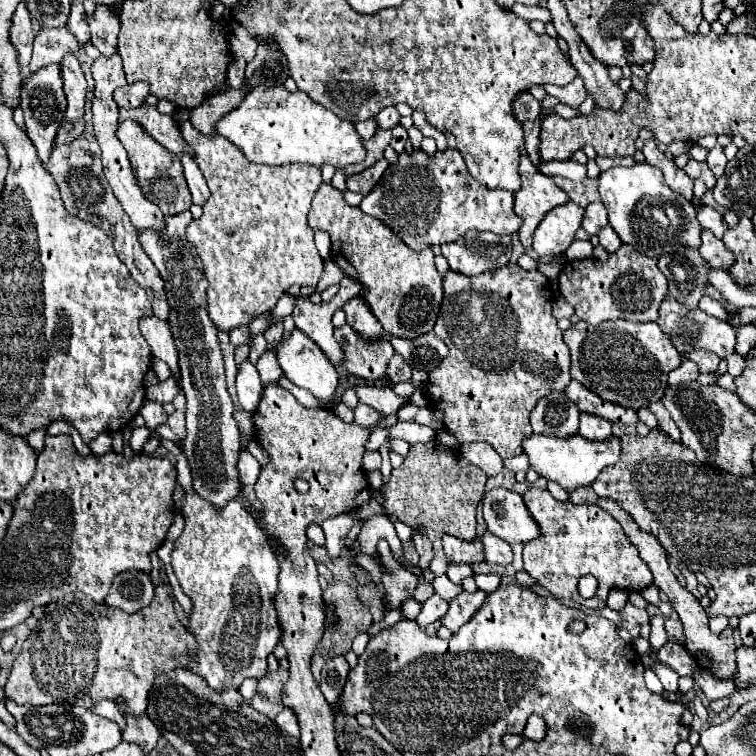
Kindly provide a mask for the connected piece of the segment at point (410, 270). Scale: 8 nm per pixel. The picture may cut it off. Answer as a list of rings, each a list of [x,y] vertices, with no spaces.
[[[320,184],[316,190],[308,212],[308,224],[312,230],[326,230],[330,234],[332,260],[348,278],[362,284],[358,296],[366,302],[388,334],[412,340],[432,330],[440,312],[444,288],[430,248],[422,252],[410,250],[396,234],[390,232],[390,228],[380,224],[380,220],[364,216],[360,208],[348,206],[342,192],[330,184]]]

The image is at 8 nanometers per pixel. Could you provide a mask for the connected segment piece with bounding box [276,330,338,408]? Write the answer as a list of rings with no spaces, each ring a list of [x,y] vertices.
[[[294,330],[288,340],[278,342],[276,356],[278,356],[278,362],[284,370],[284,376],[292,384],[296,384],[298,388],[306,388],[318,400],[318,408],[332,408],[334,398],[336,398],[338,374],[334,370],[332,362],[324,356],[324,352],[320,352],[320,348],[316,348],[316,344],[312,344],[312,340],[308,340],[300,330]]]

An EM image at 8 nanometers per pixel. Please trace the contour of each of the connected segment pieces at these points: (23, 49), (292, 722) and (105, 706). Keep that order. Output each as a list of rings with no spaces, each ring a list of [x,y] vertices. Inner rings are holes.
[[[20,2],[14,16],[12,16],[12,28],[10,28],[10,42],[18,52],[18,64],[20,64],[20,72],[22,76],[26,76],[30,72],[28,62],[30,62],[30,54],[32,54],[32,40],[34,40],[36,32],[32,26],[32,20],[28,16],[26,6]]]
[[[284,708],[276,718],[274,718],[274,722],[282,728],[282,730],[286,730],[290,736],[300,736],[300,728],[298,728],[298,724],[296,724],[296,716],[294,716],[294,712],[290,710],[290,708]]]
[[[102,700],[94,704],[92,711],[102,717],[115,721],[121,731],[126,727],[124,716],[118,710],[116,704],[111,700]]]

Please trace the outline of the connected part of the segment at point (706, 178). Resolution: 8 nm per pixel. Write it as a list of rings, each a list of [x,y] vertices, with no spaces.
[[[690,158],[688,164],[684,166],[684,172],[686,172],[690,178],[702,180],[708,188],[712,188],[712,184],[716,184],[716,178],[714,178],[714,174],[712,174],[712,170],[708,168],[706,162],[698,162],[698,160]]]

